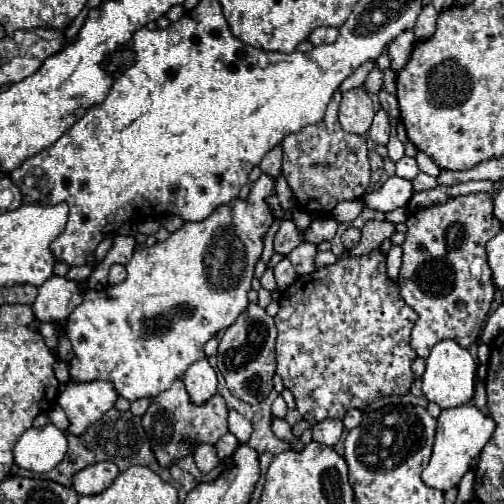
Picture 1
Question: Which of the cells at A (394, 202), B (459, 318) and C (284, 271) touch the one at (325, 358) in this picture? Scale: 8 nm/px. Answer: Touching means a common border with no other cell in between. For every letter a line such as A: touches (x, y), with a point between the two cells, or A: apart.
A: apart
B: touches (414, 322)
C: touches (290, 284)

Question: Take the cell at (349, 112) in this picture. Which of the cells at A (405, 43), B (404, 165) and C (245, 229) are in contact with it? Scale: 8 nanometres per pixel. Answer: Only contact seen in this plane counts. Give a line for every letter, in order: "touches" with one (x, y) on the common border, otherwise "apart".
A: apart
B: apart
C: apart

